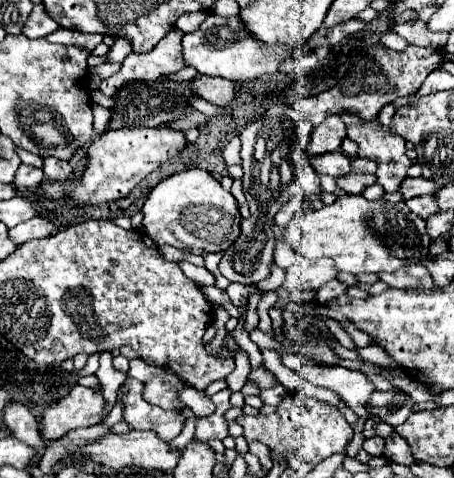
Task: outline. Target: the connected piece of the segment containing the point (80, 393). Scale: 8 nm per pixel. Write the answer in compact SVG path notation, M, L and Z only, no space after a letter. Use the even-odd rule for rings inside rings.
M74 387L68 397L58 399L42 413L42 421L38 423L40 437L44 441L54 441L64 433L78 427L98 425L102 417L104 399L102 395L90 391L88 387Z

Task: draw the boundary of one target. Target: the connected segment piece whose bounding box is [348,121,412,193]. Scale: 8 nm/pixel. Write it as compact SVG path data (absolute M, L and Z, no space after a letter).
M360 121L358 125L348 125L348 137L358 143L358 155L372 159L378 163L378 183L384 187L386 193L394 193L398 191L400 183L406 177L406 169L412 165L412 161L406 157L406 141L402 137L398 137L396 133L390 133L384 125L380 123L372 123L372 121Z

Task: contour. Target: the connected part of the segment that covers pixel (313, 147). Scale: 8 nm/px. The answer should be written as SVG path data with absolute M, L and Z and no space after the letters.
M338 115L328 117L326 121L322 121L322 125L316 125L312 129L310 145L308 145L306 153L310 157L314 157L314 155L338 151L342 141L344 141L344 137L346 137L346 125L342 123L342 119Z

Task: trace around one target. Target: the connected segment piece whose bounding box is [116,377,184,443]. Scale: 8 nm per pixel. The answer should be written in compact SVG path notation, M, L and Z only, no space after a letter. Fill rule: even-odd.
M128 377L124 385L120 385L120 389L116 391L116 395L122 397L124 403L124 421L132 429L148 429L158 433L162 441L172 441L184 427L184 415L150 405L148 401L144 401L142 389L142 381Z

